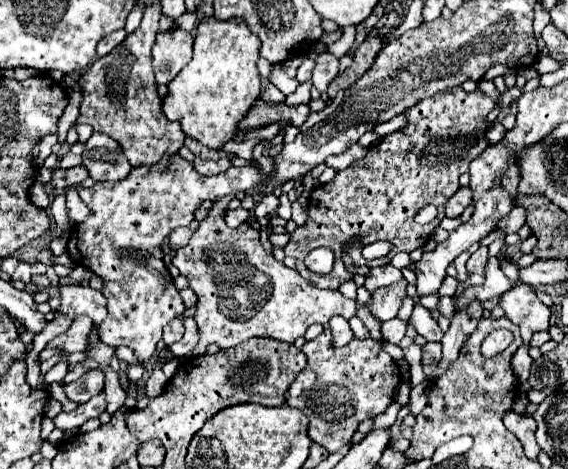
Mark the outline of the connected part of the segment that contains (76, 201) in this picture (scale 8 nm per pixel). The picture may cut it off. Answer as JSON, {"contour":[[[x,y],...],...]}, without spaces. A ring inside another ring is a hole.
{"contour":[[[67,189],[65,193],[65,199],[67,199],[67,215],[69,215],[69,221],[75,225],[75,223],[81,223],[87,215],[89,215],[89,207],[79,199],[79,193],[77,189]]]}

